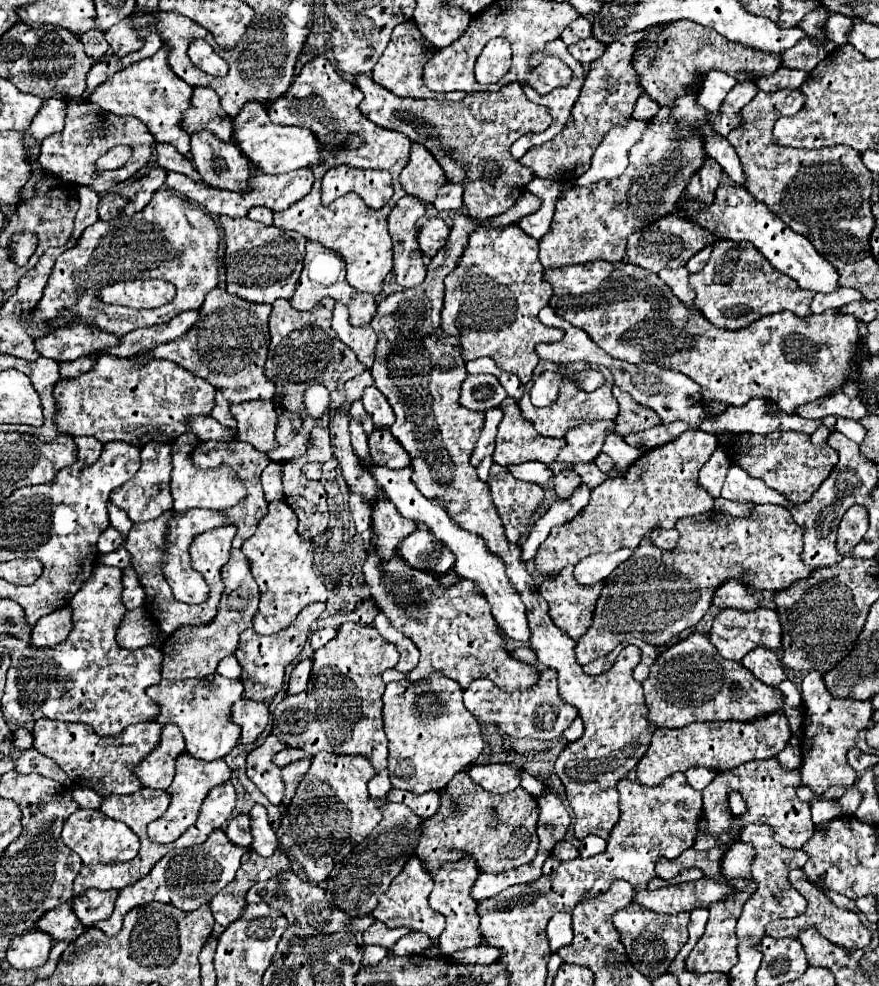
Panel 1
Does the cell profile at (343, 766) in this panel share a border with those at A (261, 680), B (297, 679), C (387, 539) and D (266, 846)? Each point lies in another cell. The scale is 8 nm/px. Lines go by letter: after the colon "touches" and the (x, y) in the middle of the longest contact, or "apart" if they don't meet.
A: apart
B: apart
C: apart
D: touches (278, 839)

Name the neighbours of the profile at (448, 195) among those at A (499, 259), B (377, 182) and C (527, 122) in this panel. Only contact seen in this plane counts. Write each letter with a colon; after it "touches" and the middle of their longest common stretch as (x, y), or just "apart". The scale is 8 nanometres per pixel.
A: apart
B: apart
C: touches (461, 186)

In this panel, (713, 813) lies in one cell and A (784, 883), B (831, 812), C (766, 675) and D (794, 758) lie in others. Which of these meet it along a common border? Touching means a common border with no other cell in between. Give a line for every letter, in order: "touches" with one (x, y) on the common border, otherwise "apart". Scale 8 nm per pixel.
A: touches (772, 834)
B: touches (810, 816)
C: apart
D: touches (782, 766)

